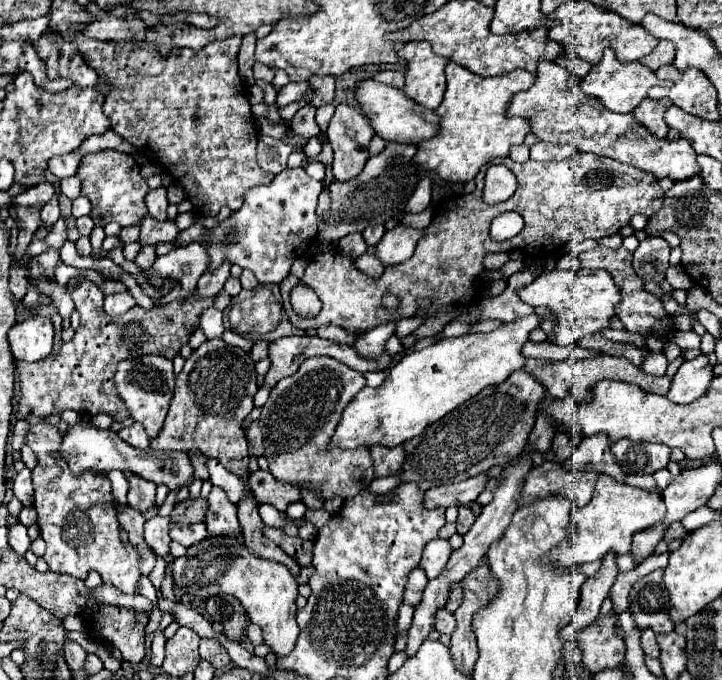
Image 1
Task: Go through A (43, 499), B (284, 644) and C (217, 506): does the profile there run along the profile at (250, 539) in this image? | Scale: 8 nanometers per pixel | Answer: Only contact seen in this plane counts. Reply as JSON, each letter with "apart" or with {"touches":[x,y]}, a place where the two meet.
{"A":"apart","B":{"touches":[267,558]},"C":{"touches":[238,519]}}

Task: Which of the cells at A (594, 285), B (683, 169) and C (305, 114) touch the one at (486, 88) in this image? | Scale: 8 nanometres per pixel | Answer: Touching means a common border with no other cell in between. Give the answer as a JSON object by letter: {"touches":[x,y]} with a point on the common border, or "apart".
{"A":"apart","B":{"touches":[511,101]},"C":"apart"}

